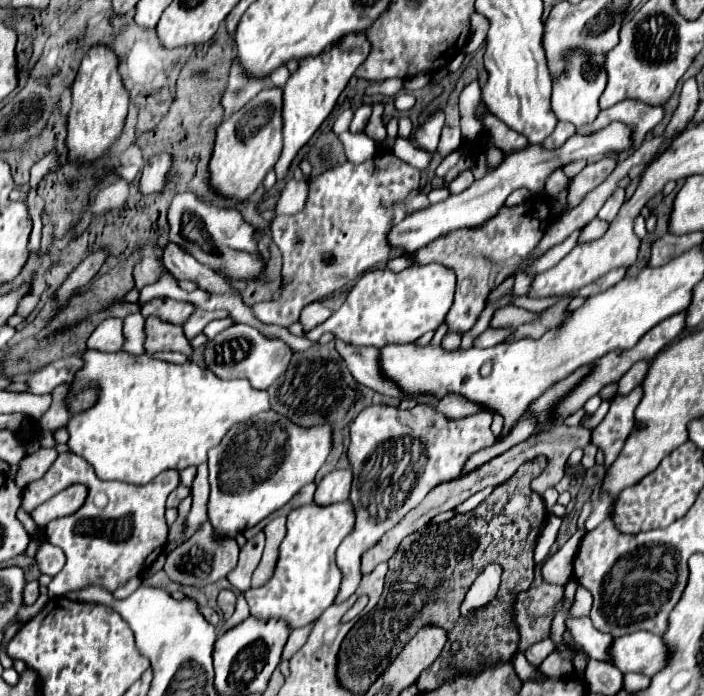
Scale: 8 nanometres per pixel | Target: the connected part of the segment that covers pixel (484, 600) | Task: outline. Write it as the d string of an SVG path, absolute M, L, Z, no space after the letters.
M490 564L484 568L484 572L472 582L470 590L466 592L466 598L460 606L462 616L468 616L470 612L484 608L488 602L496 598L498 586L500 586L500 574L502 574L502 568L498 564Z

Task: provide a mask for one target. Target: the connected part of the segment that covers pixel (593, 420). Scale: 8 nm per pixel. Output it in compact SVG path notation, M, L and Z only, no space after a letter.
M603 400L600 408L592 414L592 416L588 416L584 422L582 422L582 426L584 428L588 428L588 430L594 430L600 422L604 419L604 416L606 416L606 412L608 412L608 406L610 406L611 400Z

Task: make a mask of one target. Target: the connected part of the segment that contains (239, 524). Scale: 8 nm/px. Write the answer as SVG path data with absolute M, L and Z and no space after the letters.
M274 410L260 412L246 422L234 424L224 440L208 452L208 470L210 470L210 484L212 484L212 496L208 502L208 516L210 524L220 536L234 538L238 532L242 532L248 526L258 524L278 508L282 508L304 484L312 482L320 466L326 462L328 454L332 450L332 426L330 424L318 424L316 428L300 428L292 424L282 414L276 414Z

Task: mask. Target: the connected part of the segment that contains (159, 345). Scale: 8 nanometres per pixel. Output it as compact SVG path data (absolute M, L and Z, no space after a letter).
M150 316L146 320L146 352L154 354L154 352L164 352L164 350L182 352L188 357L192 354L192 346L184 336L182 326Z

